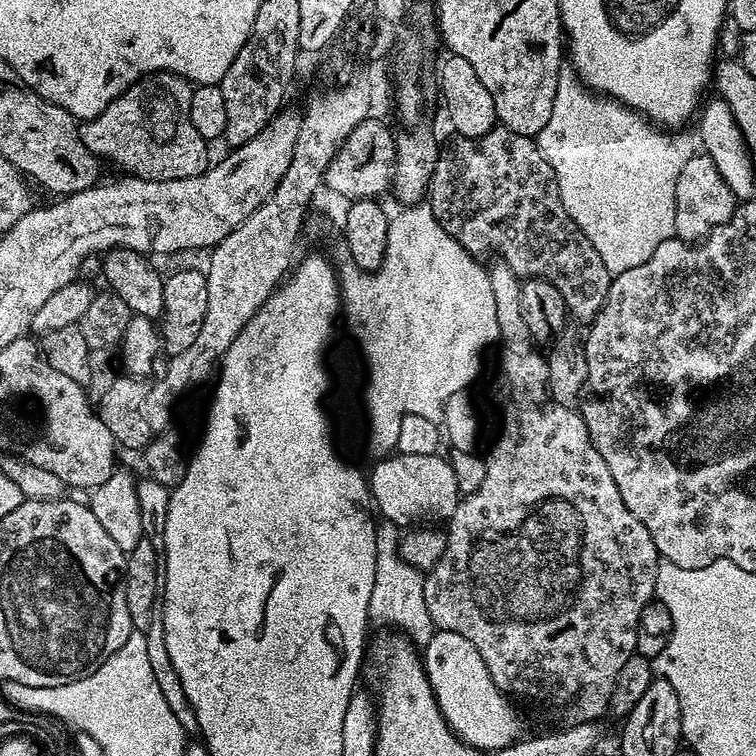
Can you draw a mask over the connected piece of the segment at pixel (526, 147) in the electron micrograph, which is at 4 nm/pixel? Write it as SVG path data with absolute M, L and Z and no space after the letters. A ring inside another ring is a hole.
M497 126L491 128L484 136L479 136L476 140L474 138L466 138L465 136L452 138L452 141L445 148L443 145L439 149L436 157L436 169L432 172L432 182L430 185L430 203L432 205L432 213L436 215L438 222L446 230L446 234L450 234L450 238L457 240L473 256L480 258L483 257L483 252L497 252L496 256L510 270L516 272L520 278L549 280L554 286L558 286L558 290L564 296L569 313L575 319L577 316L578 319L584 320L583 322L591 322L602 310L612 285L613 275L606 270L606 262L602 262L598 250L594 250L594 246L590 246L590 238L586 238L586 234L582 234L582 230L572 221L570 214L566 214L566 206L562 206L560 195L558 194L558 182L556 181L554 170L550 166L550 162L546 162L539 143L533 137L523 136L509 128Z

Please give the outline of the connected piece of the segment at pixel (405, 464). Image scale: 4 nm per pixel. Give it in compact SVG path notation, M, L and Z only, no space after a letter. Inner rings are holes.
M399 454L375 461L370 472L370 496L380 507L383 519L397 526L432 526L441 520L452 519L456 505L462 499L458 490L458 478L443 455ZM408 524L408 525L404 525Z

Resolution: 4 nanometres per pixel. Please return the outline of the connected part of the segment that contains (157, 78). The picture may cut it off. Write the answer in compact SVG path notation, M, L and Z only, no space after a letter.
M154 72L137 80L114 102L102 110L102 114L79 125L80 137L85 146L101 161L109 160L121 168L121 173L147 178L149 180L177 180L202 174L210 167L209 145L194 130L190 122L190 98L193 85L173 72Z

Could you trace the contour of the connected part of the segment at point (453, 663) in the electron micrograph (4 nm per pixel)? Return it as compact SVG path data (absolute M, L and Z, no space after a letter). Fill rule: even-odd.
M436 630L423 645L422 659L440 713L465 744L481 750L497 750L521 739L520 716L512 709L513 701L494 686L494 678L490 678L482 654L474 650L474 642L457 632Z

